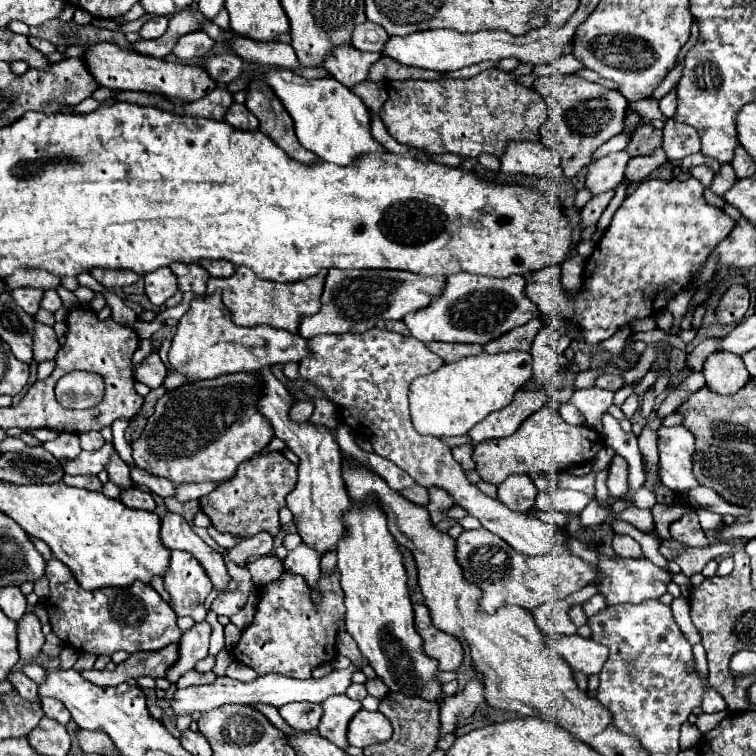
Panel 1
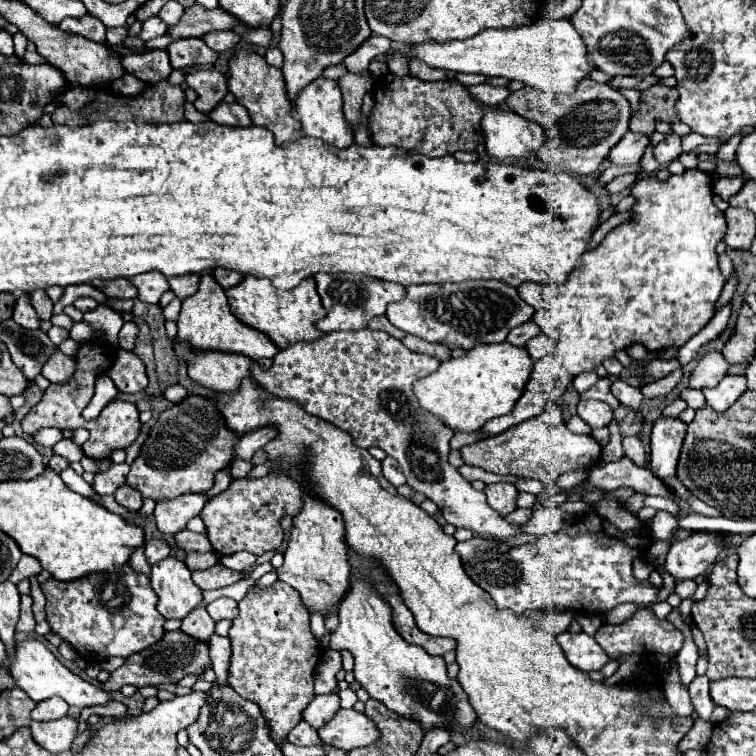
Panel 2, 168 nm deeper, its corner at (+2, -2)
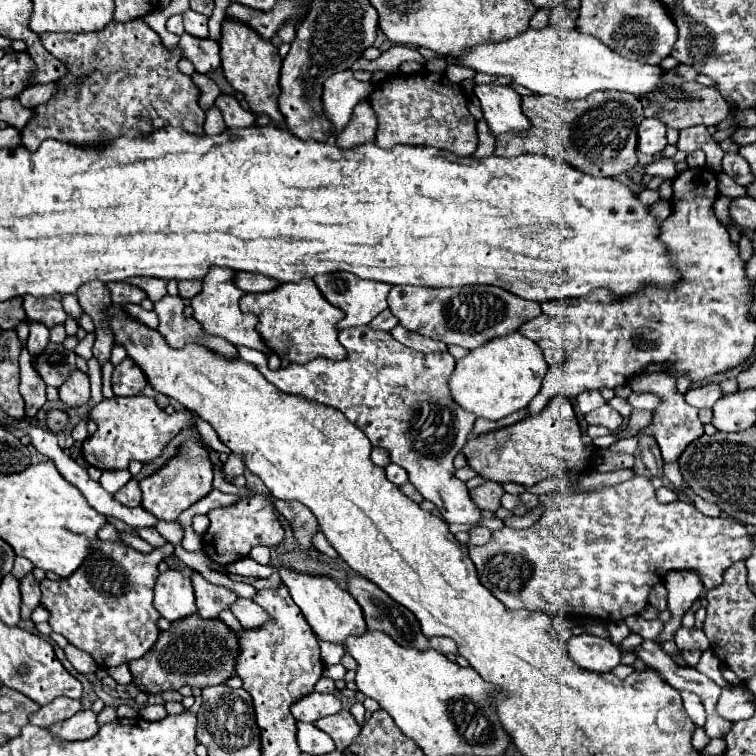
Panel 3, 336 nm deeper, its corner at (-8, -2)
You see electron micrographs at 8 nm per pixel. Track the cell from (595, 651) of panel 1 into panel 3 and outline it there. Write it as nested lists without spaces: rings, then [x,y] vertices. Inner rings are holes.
[[[585,632],[573,636],[567,642],[567,650],[571,660],[583,670],[611,672],[621,662],[621,650],[613,642]]]

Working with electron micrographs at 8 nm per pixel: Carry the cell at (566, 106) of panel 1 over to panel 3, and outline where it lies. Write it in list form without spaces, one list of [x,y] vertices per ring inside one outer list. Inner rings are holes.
[[[601,90],[583,100],[561,100],[531,94],[521,100],[521,110],[531,122],[527,136],[497,138],[497,156],[519,156],[525,152],[565,160],[591,176],[619,176],[637,166],[637,126],[643,120],[641,100],[627,92]]]

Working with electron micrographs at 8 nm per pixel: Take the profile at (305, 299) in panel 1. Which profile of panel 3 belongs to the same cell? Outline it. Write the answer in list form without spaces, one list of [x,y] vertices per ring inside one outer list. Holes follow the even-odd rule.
[[[303,278],[295,284],[281,284],[275,290],[263,294],[245,294],[241,298],[241,310],[259,318],[257,332],[281,360],[305,364],[313,358],[345,358],[345,348],[337,340],[337,322],[343,318],[343,312],[323,298],[311,278]]]

